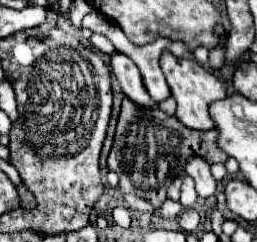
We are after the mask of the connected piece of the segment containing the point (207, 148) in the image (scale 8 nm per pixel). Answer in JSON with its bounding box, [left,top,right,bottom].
[107,97,229,207]

